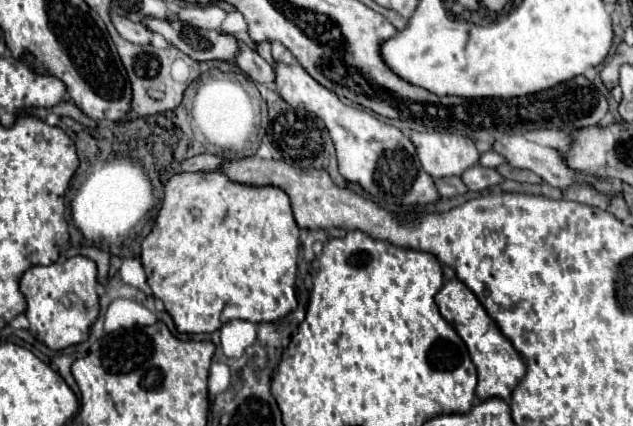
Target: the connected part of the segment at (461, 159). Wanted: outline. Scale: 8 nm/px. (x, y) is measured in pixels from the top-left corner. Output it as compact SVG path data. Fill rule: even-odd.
M410 133L416 145L420 163L434 179L462 175L466 169L478 165L480 151L470 137L454 133Z

